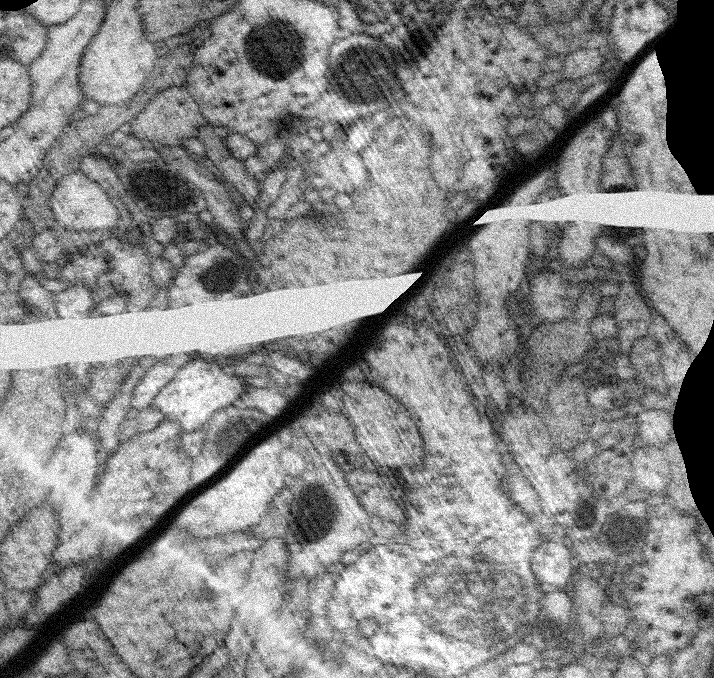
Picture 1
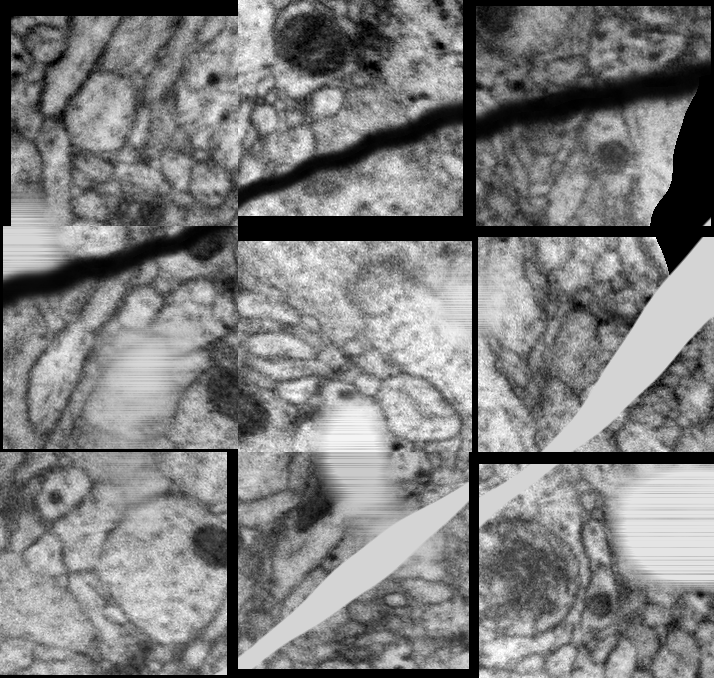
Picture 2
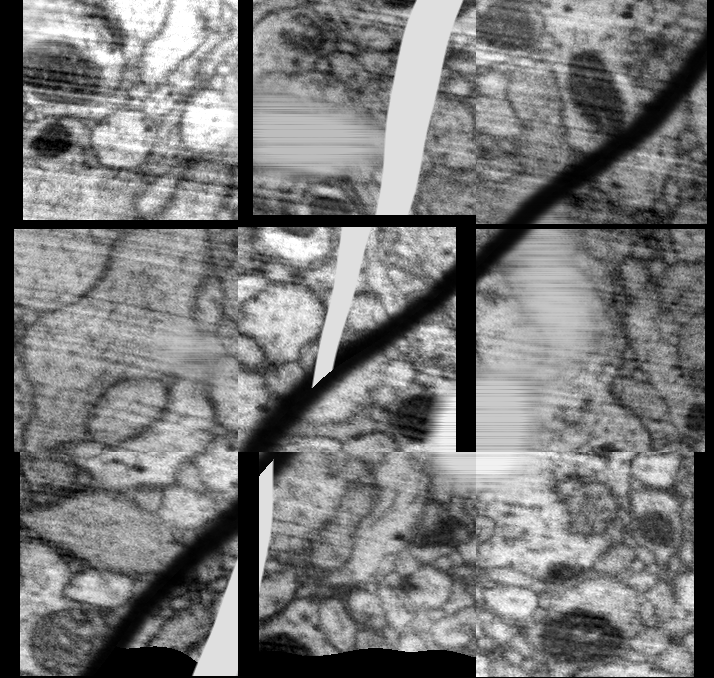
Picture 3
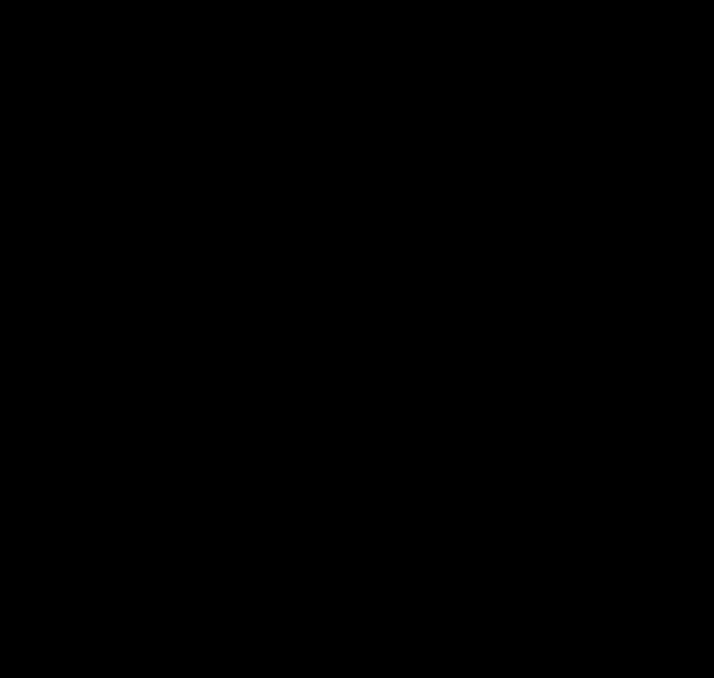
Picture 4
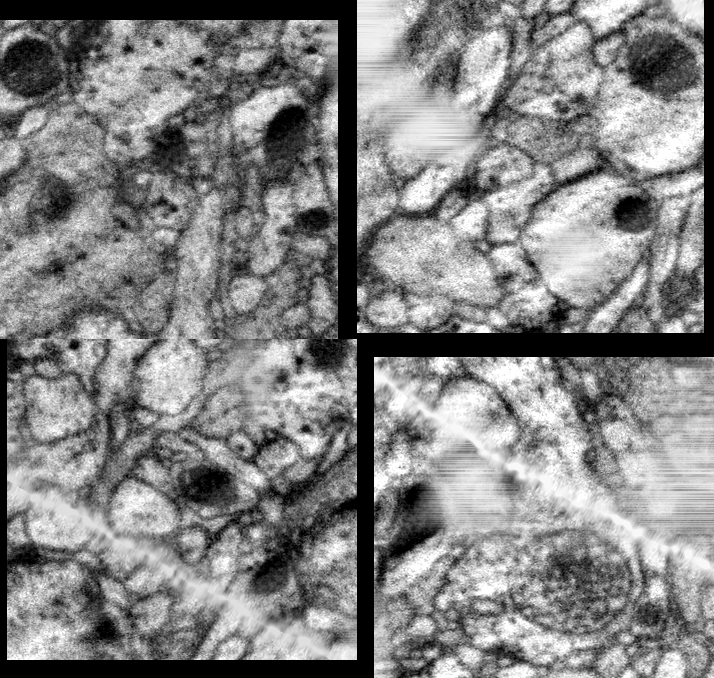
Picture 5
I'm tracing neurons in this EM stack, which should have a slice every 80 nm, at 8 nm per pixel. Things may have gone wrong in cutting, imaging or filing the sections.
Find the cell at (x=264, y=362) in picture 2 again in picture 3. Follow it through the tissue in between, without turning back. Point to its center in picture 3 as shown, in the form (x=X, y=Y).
(x=362, y=312)

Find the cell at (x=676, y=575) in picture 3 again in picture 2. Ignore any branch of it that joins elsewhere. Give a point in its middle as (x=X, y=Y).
(x=620, y=666)

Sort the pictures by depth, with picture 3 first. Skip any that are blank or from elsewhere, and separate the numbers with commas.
3, 1, 5, 2

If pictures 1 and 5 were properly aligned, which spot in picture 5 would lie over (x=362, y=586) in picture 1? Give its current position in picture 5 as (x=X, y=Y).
(x=463, y=579)

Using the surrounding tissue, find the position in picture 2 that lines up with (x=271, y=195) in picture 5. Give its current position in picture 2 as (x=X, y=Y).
(x=566, y=133)

